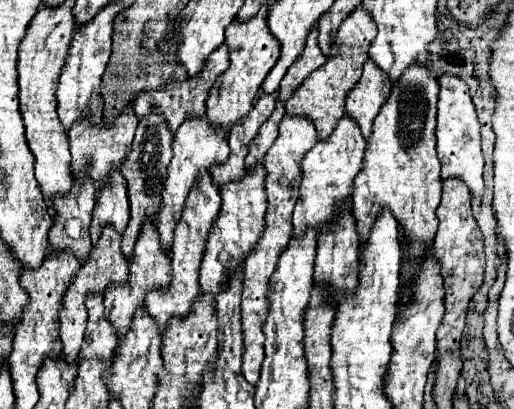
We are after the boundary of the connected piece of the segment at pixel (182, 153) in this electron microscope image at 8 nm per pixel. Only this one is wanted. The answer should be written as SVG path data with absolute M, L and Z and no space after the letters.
M187 119L187 123L183 123L179 127L179 131L173 137L173 159L169 163L169 173L167 173L167 183L163 189L163 207L161 213L157 217L157 231L161 237L161 245L163 251L169 253L171 245L173 245L173 231L181 219L181 211L185 205L185 199L191 191L191 187L195 185L199 173L203 171L211 171L213 165L223 165L229 157L229 147L227 147L227 137L221 129L213 129L207 119Z

